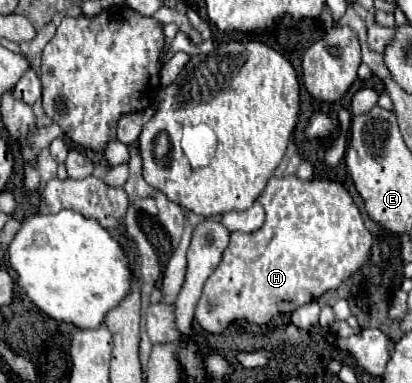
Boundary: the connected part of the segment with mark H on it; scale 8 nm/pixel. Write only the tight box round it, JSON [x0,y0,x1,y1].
[196,174,372,332]

